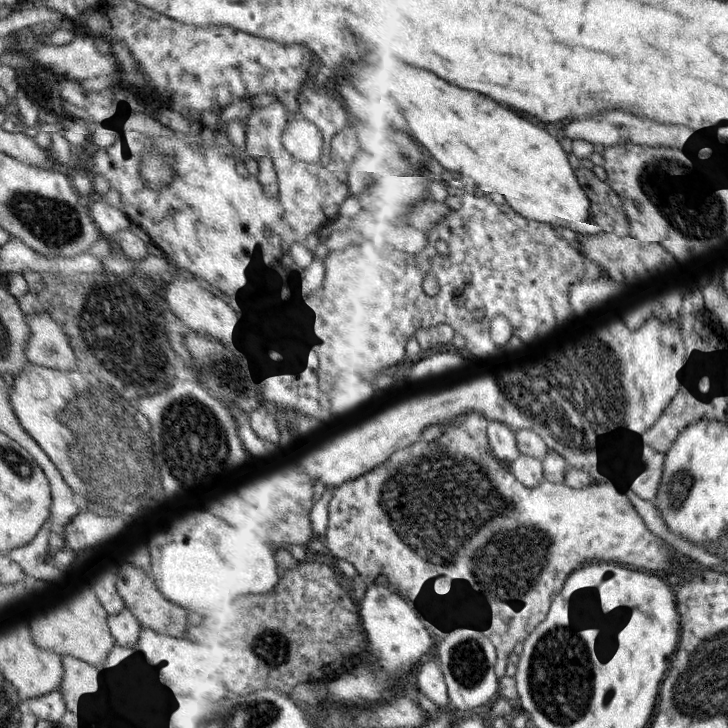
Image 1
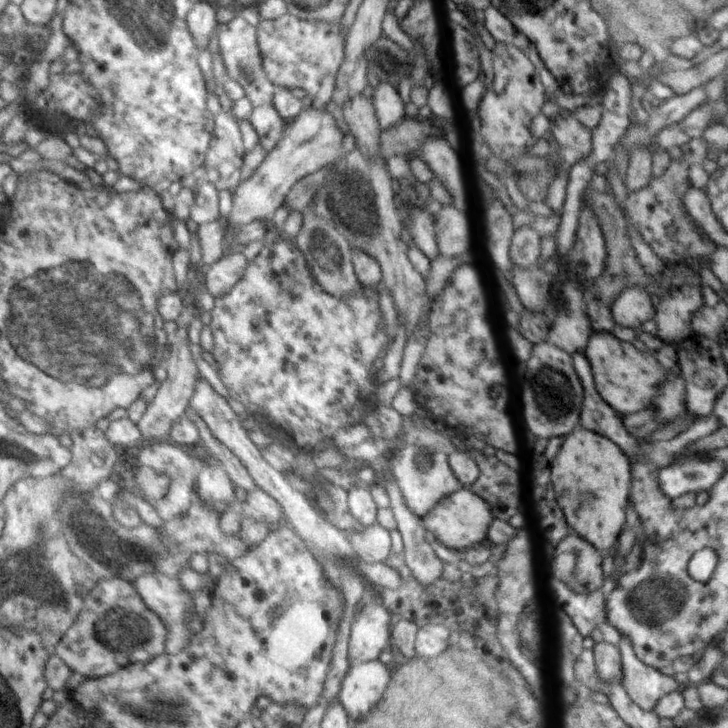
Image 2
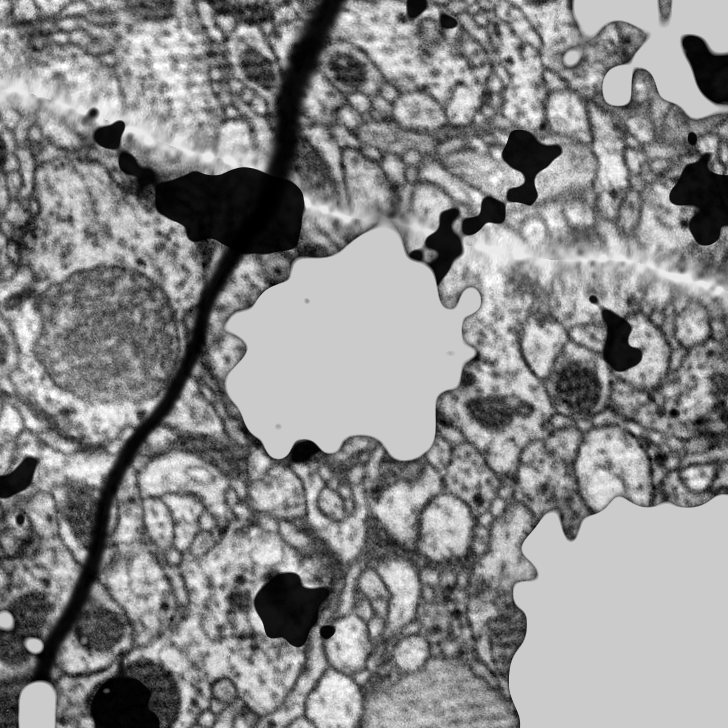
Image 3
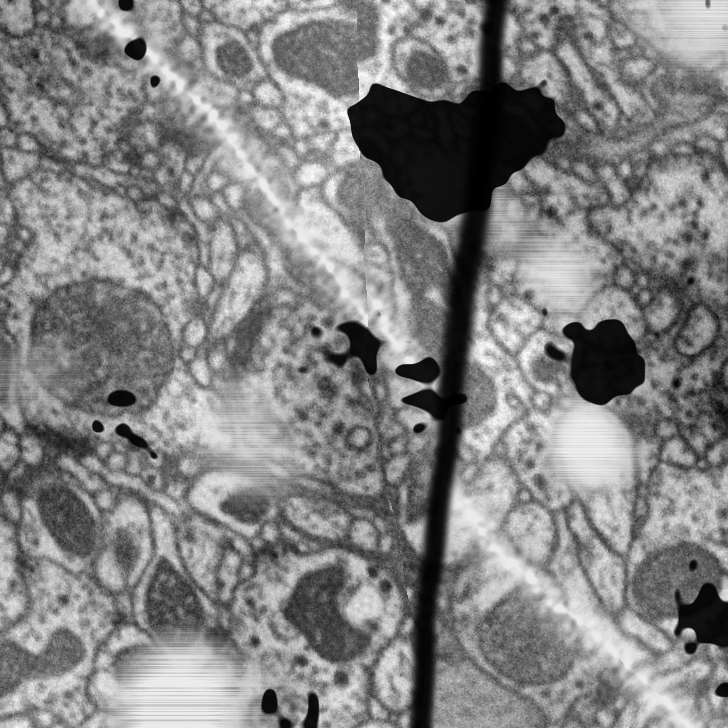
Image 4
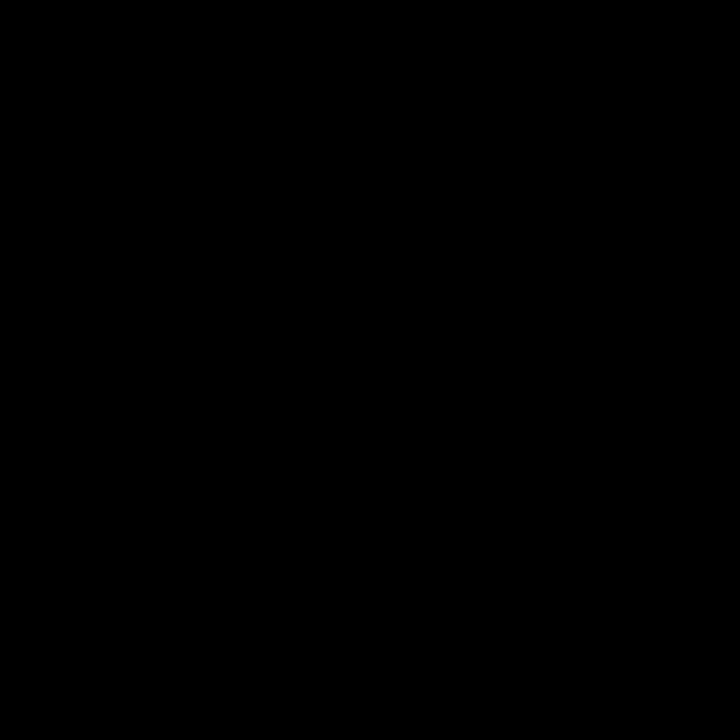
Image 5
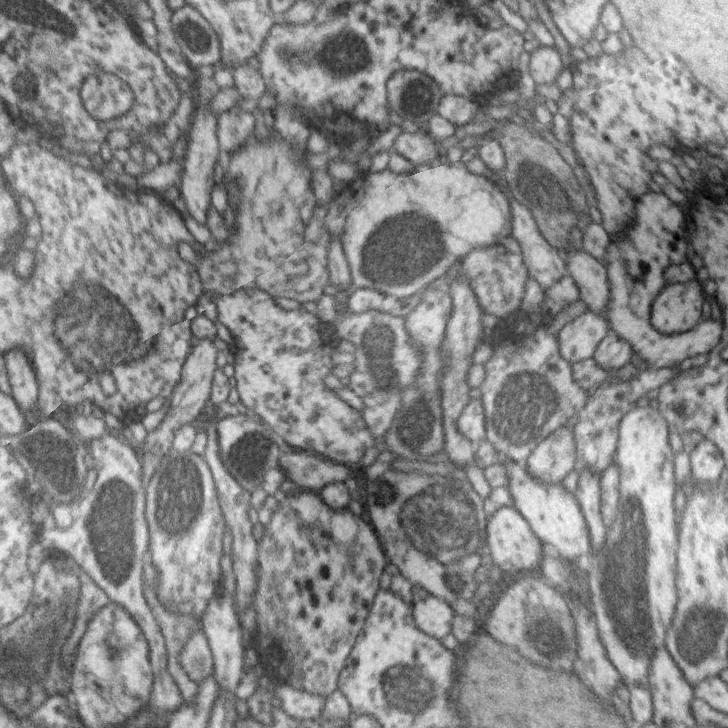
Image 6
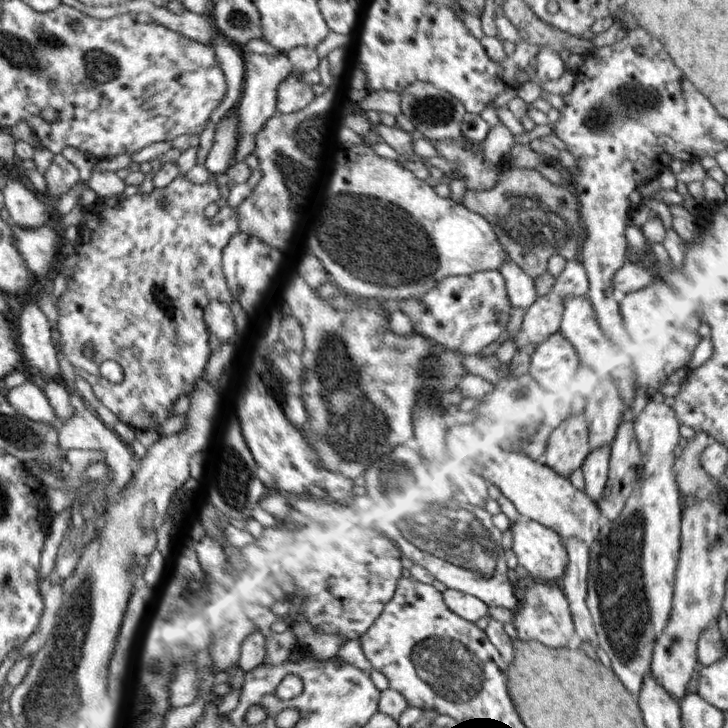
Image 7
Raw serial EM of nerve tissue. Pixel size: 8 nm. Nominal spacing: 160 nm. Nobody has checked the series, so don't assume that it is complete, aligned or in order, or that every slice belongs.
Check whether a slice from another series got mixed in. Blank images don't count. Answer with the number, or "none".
1

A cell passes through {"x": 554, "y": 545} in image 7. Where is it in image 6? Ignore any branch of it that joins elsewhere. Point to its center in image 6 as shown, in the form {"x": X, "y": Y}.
{"x": 512, "y": 546}

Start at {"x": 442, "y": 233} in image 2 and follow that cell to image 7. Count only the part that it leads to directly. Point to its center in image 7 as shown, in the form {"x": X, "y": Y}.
{"x": 468, "y": 313}

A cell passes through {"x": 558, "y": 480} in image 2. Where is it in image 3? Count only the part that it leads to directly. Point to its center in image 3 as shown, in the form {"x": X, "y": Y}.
{"x": 614, "y": 472}

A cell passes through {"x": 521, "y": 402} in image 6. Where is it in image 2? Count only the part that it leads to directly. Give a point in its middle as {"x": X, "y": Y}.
{"x": 488, "y": 380}

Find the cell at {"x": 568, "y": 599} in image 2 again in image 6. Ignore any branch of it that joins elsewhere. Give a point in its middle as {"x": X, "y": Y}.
{"x": 714, "y": 691}

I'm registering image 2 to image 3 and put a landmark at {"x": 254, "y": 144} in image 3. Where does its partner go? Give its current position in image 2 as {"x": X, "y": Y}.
{"x": 248, "y": 140}

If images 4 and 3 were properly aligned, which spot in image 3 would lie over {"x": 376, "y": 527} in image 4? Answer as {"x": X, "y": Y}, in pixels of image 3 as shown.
{"x": 343, "y": 501}

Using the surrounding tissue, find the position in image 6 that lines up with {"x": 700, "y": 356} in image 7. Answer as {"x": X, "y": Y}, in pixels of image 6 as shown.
{"x": 706, "y": 359}

